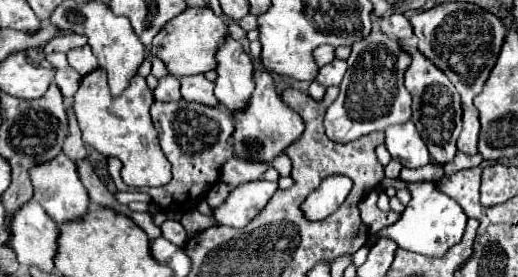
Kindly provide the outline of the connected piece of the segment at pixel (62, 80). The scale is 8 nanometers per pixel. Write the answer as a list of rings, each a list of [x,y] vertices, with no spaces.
[[[50,54],[46,56],[46,60],[56,68],[56,86],[60,88],[60,92],[64,96],[74,96],[80,84],[80,74],[68,66],[66,54]]]

